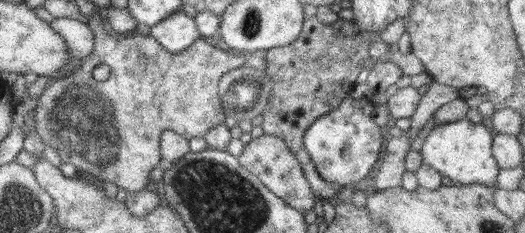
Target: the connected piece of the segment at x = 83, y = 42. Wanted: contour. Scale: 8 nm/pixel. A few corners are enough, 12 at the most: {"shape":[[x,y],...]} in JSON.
{"shape":[[55,18],[49,25],[65,40],[71,59],[94,48],[88,24]]}

